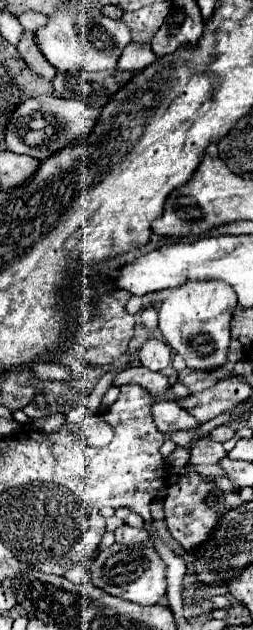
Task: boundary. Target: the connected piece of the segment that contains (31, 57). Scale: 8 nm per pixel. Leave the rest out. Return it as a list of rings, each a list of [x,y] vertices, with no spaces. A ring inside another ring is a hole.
[[[25,31],[25,33],[23,33],[21,41],[17,43],[17,51],[19,51],[21,59],[27,63],[27,67],[29,67],[33,73],[37,73],[39,77],[51,81],[51,79],[57,75],[55,67],[51,67],[51,65],[47,63],[47,59],[43,59],[41,51],[35,47],[35,41],[31,41],[31,31]]]

